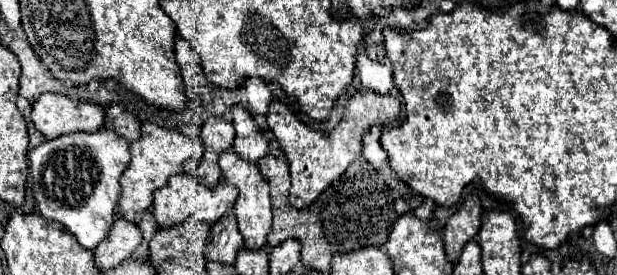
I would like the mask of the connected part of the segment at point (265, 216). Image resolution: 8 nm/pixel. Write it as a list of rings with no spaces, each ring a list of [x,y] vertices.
[[[228,149],[226,153],[222,153],[220,157],[220,169],[222,169],[222,177],[226,181],[230,181],[232,185],[238,187],[240,195],[236,199],[234,205],[234,213],[238,217],[238,225],[240,225],[240,233],[246,239],[246,247],[250,249],[260,249],[262,245],[266,245],[266,235],[272,227],[272,205],[270,205],[270,189],[268,189],[268,181],[264,179],[264,175],[260,173],[256,163],[250,161],[242,161],[232,149]]]

